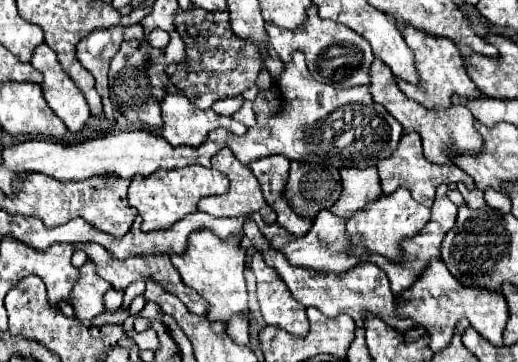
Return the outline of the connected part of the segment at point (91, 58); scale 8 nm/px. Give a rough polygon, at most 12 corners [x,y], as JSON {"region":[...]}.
{"region":[[142,25],[94,31],[76,47],[78,61],[96,79],[104,115],[108,97],[108,63],[120,43],[144,37]]}

